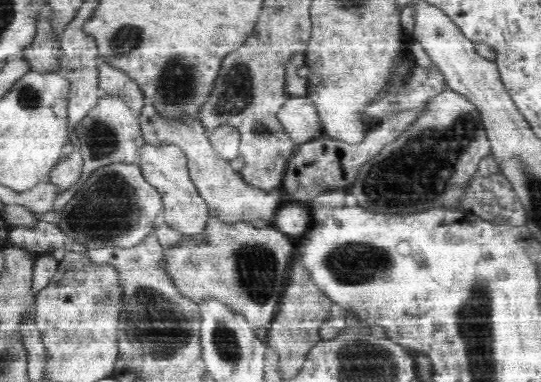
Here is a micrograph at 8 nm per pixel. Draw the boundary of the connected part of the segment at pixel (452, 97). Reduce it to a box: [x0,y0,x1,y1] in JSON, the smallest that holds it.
[350,87,492,217]

